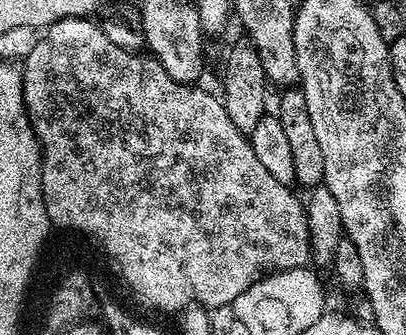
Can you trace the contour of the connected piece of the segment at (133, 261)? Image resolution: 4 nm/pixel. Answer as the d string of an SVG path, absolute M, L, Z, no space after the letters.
M74 16L73 18L65 18L59 20L56 24L51 24L38 37L36 46L30 51L29 56L21 61L21 71L23 74L23 101L27 107L27 116L31 119L31 129L35 132L35 137L40 143L47 144L47 163L44 169L44 187L47 192L47 201L51 208L51 215L55 217L61 224L75 225L78 228L87 229L88 232L94 232L96 236L103 239L103 243L107 244L110 252L115 256L119 256L120 263L127 276L130 277L131 284L142 292L143 296L154 302L156 305L162 305L163 308L175 308L182 313L184 309L192 306L202 306L207 310L214 310L216 308L226 308L234 305L242 292L249 290L249 286L260 279L268 270L282 270L284 268L306 268L312 263L311 259L311 239L309 238L309 222L307 221L307 210L302 199L291 193L292 189L288 185L277 182L277 178L273 178L273 174L269 174L269 170L265 170L265 165L262 164L261 158L257 158L257 154L253 150L250 139L241 130L237 130L237 126L233 126L229 114L225 114L225 106L222 99L218 95L215 96L211 92L206 92L200 86L188 86L179 84L173 78L169 78L169 74L161 66L161 62L150 54L140 54L139 52L130 52L127 49L121 49L115 46L103 33L102 27L98 23L94 24L94 19L85 16Z

